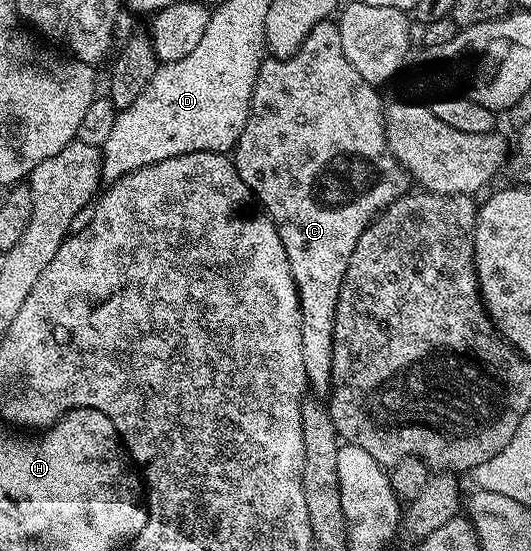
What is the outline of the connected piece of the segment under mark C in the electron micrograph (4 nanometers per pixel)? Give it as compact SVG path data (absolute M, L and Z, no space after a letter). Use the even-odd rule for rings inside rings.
M322 20L312 27L303 41L303 45L290 58L263 60L260 71L256 75L256 83L250 100L248 123L244 123L244 131L238 144L232 150L232 160L240 179L250 188L251 193L260 202L261 208L272 218L278 228L280 239L284 243L284 251L288 255L288 267L292 267L294 282L298 288L298 302L302 312L300 323L300 343L304 351L304 371L306 384L315 394L326 395L330 391L332 375L332 335L334 334L334 316L336 303L340 295L340 283L344 279L344 271L348 271L348 259L352 259L352 251L356 251L356 239L364 235L364 231L374 222L379 213L383 213L396 199L403 197L412 185L412 178L403 169L401 163L392 155L386 142L386 118L384 116L384 100L375 86L368 84L364 75L348 63L348 55L344 55L344 47L340 47L340 31L333 20Z

